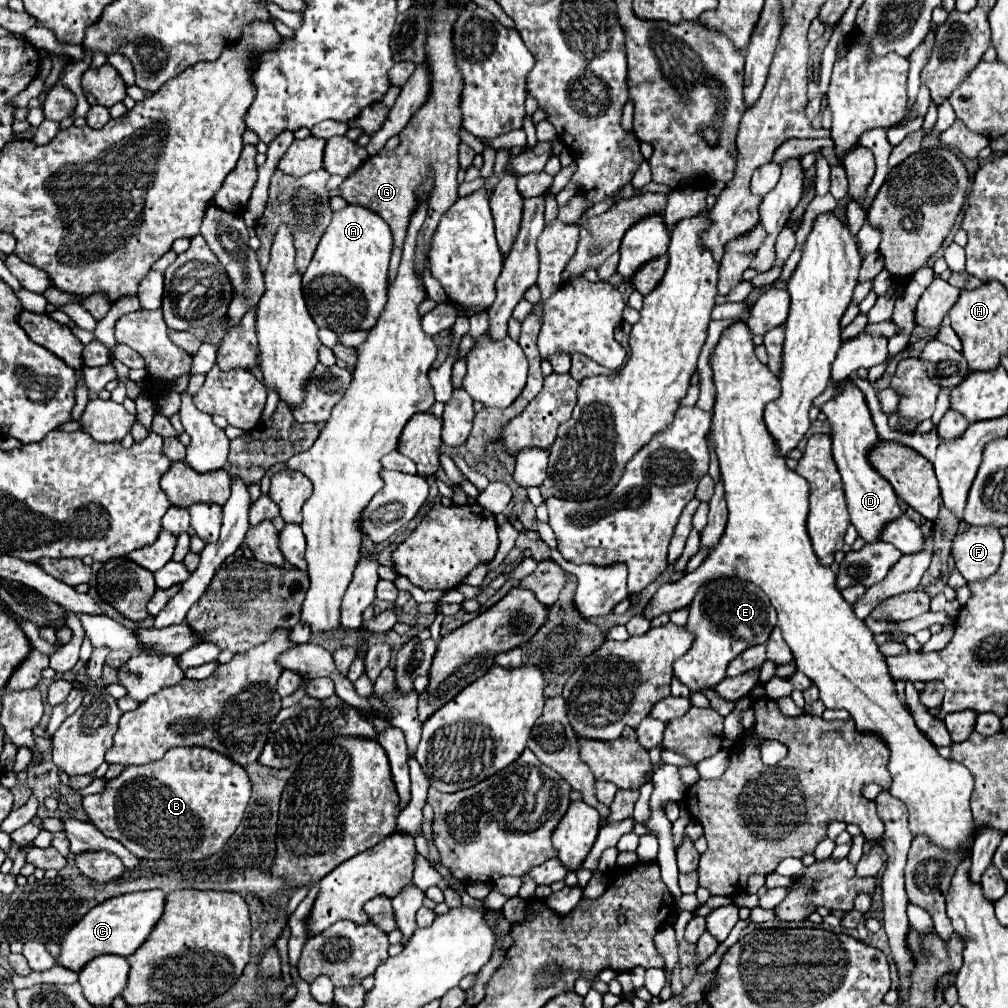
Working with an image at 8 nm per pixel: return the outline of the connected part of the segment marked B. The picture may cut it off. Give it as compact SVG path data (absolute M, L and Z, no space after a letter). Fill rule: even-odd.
M178 746L170 748L162 760L142 766L126 766L118 778L106 782L102 792L84 796L82 810L86 812L90 824L94 824L102 834L124 844L138 858L190 862L210 858L226 846L242 822L250 792L252 784L246 770L240 764L234 764L228 756L210 748Z

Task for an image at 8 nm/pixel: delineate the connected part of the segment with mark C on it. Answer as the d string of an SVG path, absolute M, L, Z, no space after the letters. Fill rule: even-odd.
M150 890L150 892L132 892L122 894L116 898L110 898L98 906L94 906L64 938L60 944L60 954L56 962L72 972L80 972L92 958L102 954L114 954L114 956L130 956L136 952L142 942L152 932L154 924L162 916L164 910L164 898L166 894L162 890Z

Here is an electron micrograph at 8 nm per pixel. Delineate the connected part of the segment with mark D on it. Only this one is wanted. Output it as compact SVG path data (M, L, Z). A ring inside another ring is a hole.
M846 382L846 386L834 394L832 400L828 400L822 406L822 412L826 414L828 422L830 422L830 438L832 438L832 456L836 462L836 468L842 476L842 486L844 486L844 494L846 494L846 502L848 502L848 512L850 512L850 522L856 526L858 534L866 540L866 542L874 542L880 540L880 532L882 528L902 516L902 510L898 506L898 498L890 486L888 480L884 480L872 466L868 460L868 452L870 448L878 442L878 432L872 420L872 414L868 410L866 398L862 394L862 390L852 384Z

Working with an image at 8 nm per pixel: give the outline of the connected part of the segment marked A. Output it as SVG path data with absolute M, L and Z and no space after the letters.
M346 206L332 214L332 222L320 238L316 254L302 276L308 312L320 328L342 334L350 330L370 330L376 324L386 304L392 244L390 226L368 208Z

